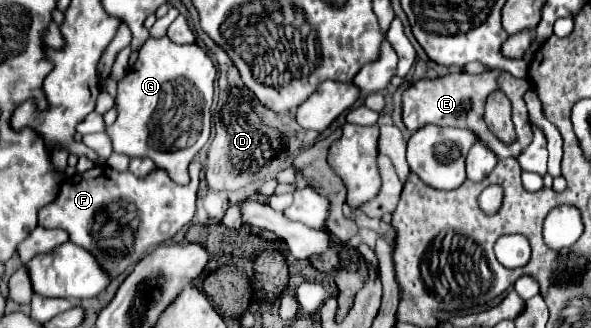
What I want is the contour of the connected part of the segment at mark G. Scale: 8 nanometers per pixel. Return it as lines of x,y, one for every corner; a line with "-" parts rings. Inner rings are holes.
169,37
147,39
139,49
137,63
117,87
117,119
105,127
113,151
129,157
149,157
159,169
169,171
171,179
185,183
189,163
209,139
215,73
213,61
197,43
177,45

